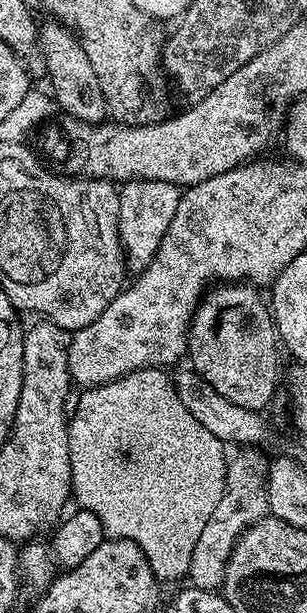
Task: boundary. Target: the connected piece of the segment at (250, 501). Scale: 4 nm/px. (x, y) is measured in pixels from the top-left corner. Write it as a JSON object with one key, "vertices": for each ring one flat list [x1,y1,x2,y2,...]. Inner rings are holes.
{"vertices":[[243,448,232,453,227,464,227,479,221,492,221,500,217,500,217,508,213,508,213,516,209,516,205,528,201,528,201,536,197,536,197,548,193,548,191,573,189,582,196,590,218,591,223,585,225,568,237,540,253,524,268,517,267,508,267,467,269,458,259,448]]}

